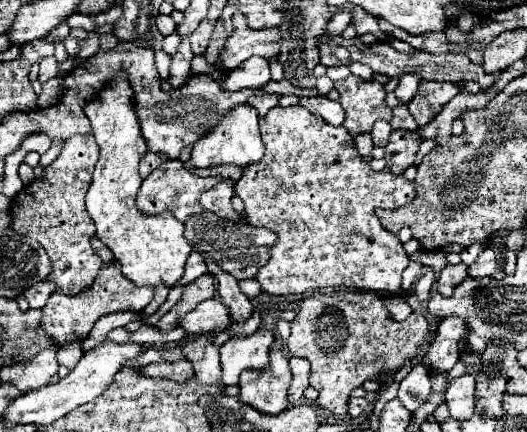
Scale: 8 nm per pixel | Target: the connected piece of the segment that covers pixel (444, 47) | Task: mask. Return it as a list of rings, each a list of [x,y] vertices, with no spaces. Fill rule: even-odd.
[[[380,20],[380,28],[384,32],[392,32],[394,38],[404,40],[410,46],[414,46],[416,50],[422,50],[422,52],[428,52],[428,54],[442,54],[442,52],[450,50],[444,32],[434,32],[434,34],[424,34],[424,36],[412,36],[412,34],[408,34],[408,32],[396,28],[396,26],[390,26],[386,20]]]

